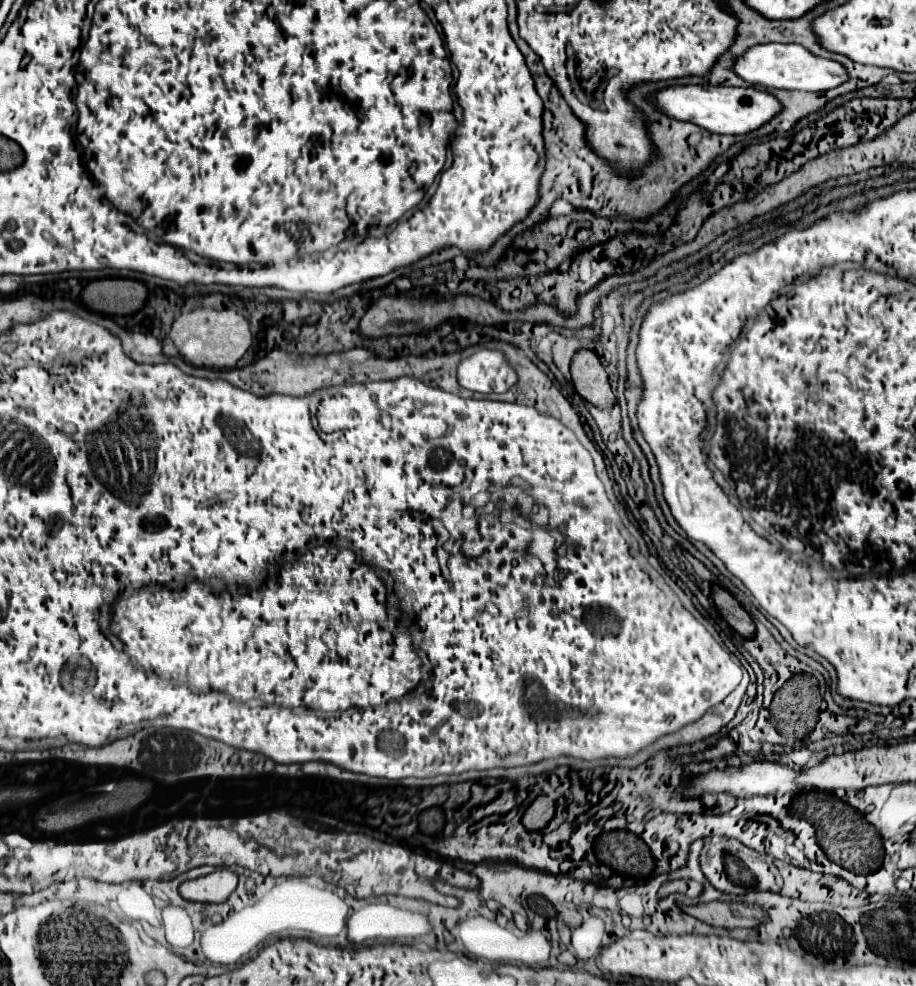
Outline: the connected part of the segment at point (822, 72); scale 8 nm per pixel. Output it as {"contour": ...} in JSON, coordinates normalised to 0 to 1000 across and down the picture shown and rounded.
{"contour":[[[833,45],[818,49],[802,63],[800,69],[818,85],[831,85],[837,89],[855,89],[855,91],[896,93],[896,91],[914,89],[927,81],[927,73],[918,63],[890,57],[874,45]]]}

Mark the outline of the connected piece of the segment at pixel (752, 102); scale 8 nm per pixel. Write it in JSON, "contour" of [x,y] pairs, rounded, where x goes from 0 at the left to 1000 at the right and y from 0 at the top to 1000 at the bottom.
{"contour":[[[774,85],[733,87],[715,95],[713,101],[728,118],[757,124],[781,136],[818,136],[835,128],[855,112],[853,101],[840,93],[826,89],[796,89],[796,87],[774,87]]]}

